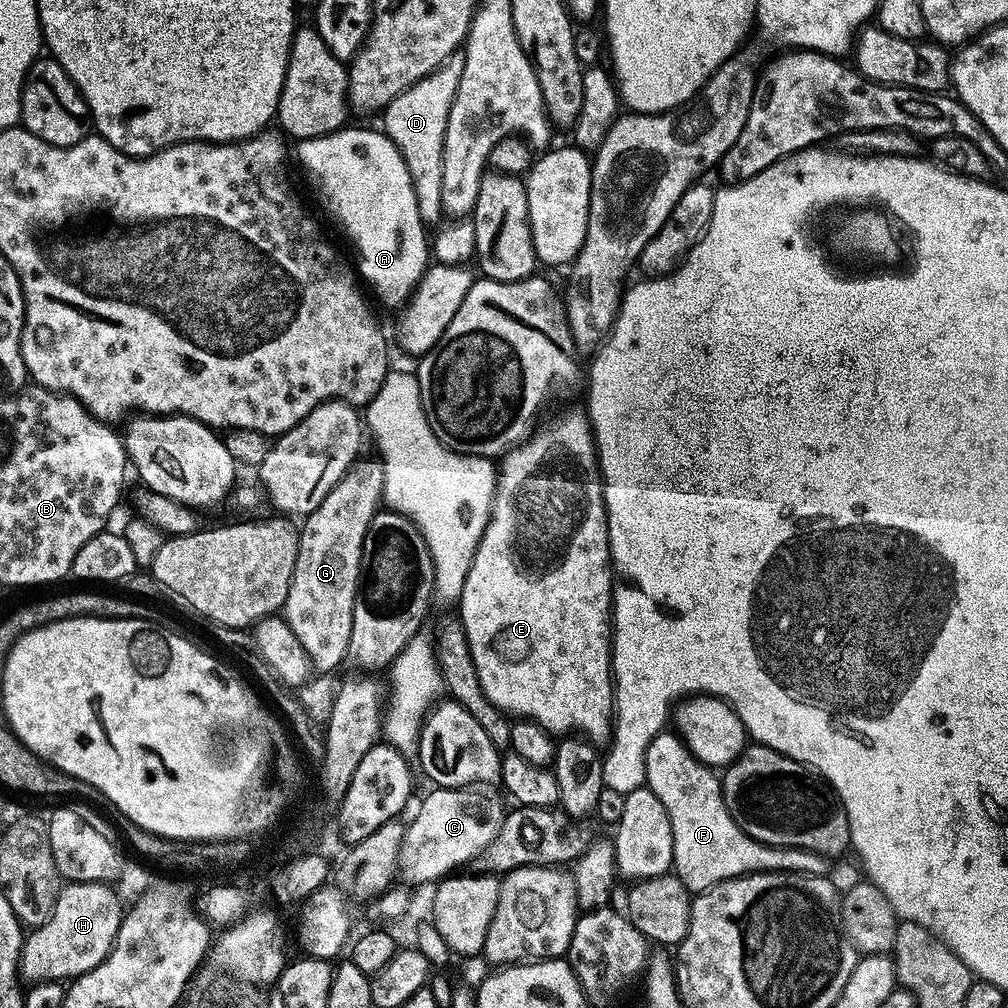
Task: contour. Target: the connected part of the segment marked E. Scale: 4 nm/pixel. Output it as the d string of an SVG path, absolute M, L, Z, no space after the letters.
M564 412L557 420L552 420L544 429L533 431L532 435L518 448L513 448L503 457L498 468L496 496L492 499L492 517L484 531L478 554L472 563L466 586L462 590L458 607L458 621L465 630L470 654L477 667L478 681L486 698L509 718L519 718L542 726L553 737L568 738L579 734L588 743L608 746L612 743L614 721L616 719L616 698L614 695L614 673L612 670L612 551L608 537L608 511L604 501L604 480L600 476L600 459L596 453L596 440L592 436L592 425L585 413Z

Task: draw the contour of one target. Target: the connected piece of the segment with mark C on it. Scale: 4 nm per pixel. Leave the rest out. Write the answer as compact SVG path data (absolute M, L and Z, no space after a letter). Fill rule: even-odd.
M492 786L479 790L432 790L424 800L416 821L404 834L404 849L398 861L402 880L417 886L451 877L463 864L471 865L498 838L504 825L505 797ZM504 799L504 800L503 800ZM458 868L458 869L455 869Z

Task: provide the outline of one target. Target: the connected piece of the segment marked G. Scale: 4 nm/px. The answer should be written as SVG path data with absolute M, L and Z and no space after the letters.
M376 460L365 462L355 465L330 492L322 506L303 521L298 565L282 609L283 619L302 642L317 673L332 672L347 661L366 534L383 503L384 467Z

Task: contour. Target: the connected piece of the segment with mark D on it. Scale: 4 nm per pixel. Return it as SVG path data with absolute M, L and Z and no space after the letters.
M457 54L433 76L427 76L425 80L406 90L382 113L383 131L394 142L406 162L418 198L420 217L428 226L436 223L439 225L442 220L442 162L446 126L450 122L450 110L454 106L463 73L464 57Z

